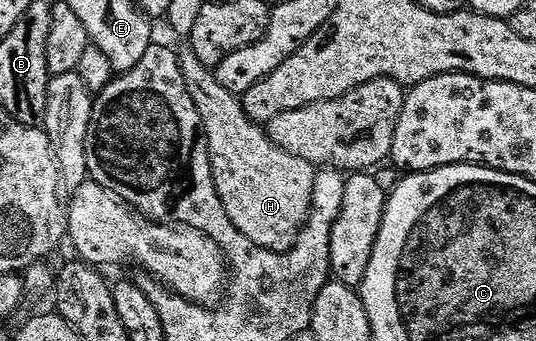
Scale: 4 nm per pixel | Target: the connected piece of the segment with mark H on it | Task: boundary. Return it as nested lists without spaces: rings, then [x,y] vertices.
[[[192,48],[180,51],[183,80],[199,108],[203,134],[209,144],[209,159],[215,188],[229,222],[247,240],[264,250],[284,252],[302,237],[309,209],[313,206],[313,185],[318,167],[293,156],[269,139],[266,127],[247,116],[242,99],[219,84],[216,73],[195,56]]]

